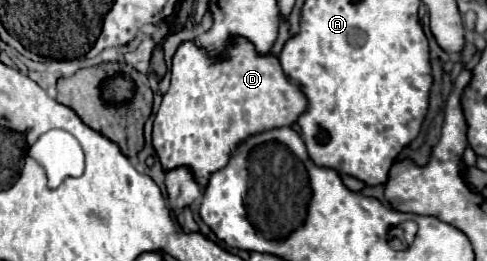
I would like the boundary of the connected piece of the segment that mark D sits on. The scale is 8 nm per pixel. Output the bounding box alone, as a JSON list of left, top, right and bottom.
[153,36,307,188]

